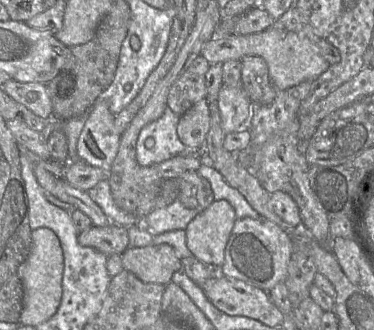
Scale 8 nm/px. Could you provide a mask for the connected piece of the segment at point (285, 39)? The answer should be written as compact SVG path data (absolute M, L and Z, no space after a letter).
M272 27L255 34L213 37L203 45L200 56L210 64L223 64L228 60L241 61L247 56L262 57L267 64L270 80L277 90L286 90L307 80L315 81L331 65L309 38Z

